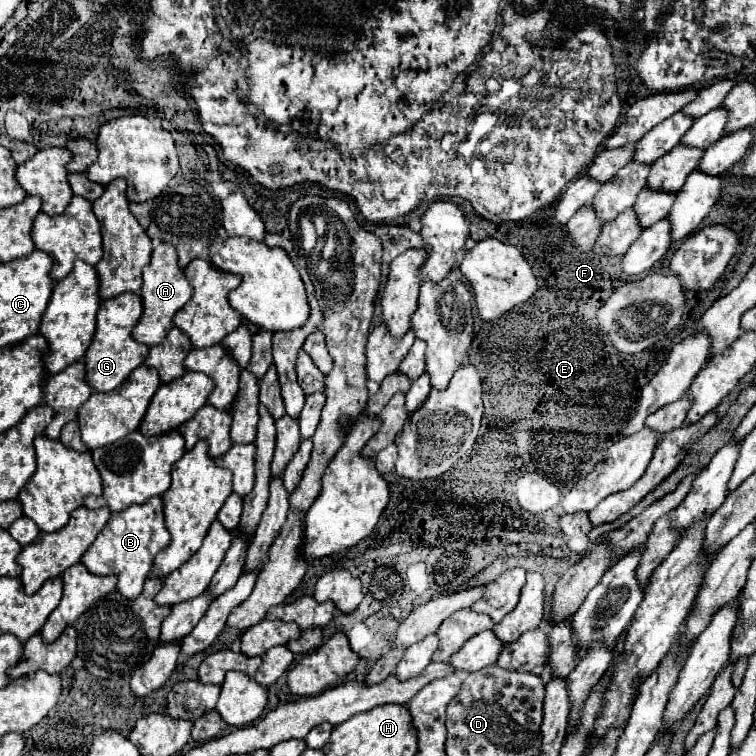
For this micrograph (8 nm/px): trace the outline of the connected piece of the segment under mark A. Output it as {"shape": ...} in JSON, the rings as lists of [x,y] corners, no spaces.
{"shape":[[[156,243],[152,251],[152,261],[144,269],[144,285],[140,289],[140,297],[144,301],[144,313],[132,331],[134,339],[144,345],[158,345],[166,337],[166,333],[174,327],[172,317],[190,301],[192,291],[194,289],[186,281],[184,269],[178,265],[178,253],[174,251],[174,247],[166,243]]]}

